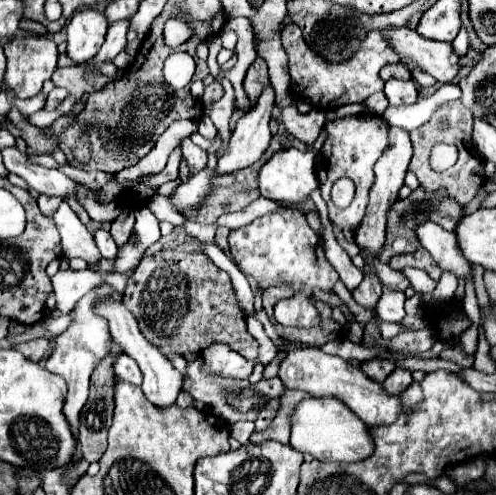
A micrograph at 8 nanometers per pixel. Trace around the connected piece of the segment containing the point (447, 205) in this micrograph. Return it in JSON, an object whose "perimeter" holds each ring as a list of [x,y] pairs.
{"perimeter":[[[417,189],[413,191],[407,199],[401,199],[401,201],[395,201],[393,207],[389,209],[389,217],[387,217],[387,231],[385,231],[385,247],[381,247],[379,251],[379,261],[381,263],[389,263],[389,259],[393,255],[401,255],[401,253],[413,253],[417,251],[419,247],[419,241],[415,237],[415,227],[421,223],[421,221],[435,221],[439,223],[443,229],[447,231],[453,231],[459,217],[461,217],[461,207],[455,203],[455,199],[451,199],[447,195],[445,189],[439,189],[437,193],[429,193],[429,191],[423,191],[423,189]]]}

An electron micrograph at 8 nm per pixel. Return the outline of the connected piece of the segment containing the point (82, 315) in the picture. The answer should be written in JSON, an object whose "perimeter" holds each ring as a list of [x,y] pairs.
{"perimeter":[[[89,291],[79,303],[77,307],[73,309],[73,315],[75,315],[75,321],[73,325],[61,333],[57,339],[55,339],[55,351],[53,355],[45,361],[45,369],[55,373],[55,375],[61,375],[67,383],[67,395],[65,395],[65,405],[63,405],[63,415],[71,427],[71,433],[77,437],[77,427],[79,427],[79,413],[87,401],[87,391],[89,391],[89,377],[93,373],[93,367],[99,363],[101,357],[105,357],[105,353],[109,351],[111,343],[111,335],[109,335],[109,327],[107,327],[107,319],[103,317],[97,317],[93,313],[93,305],[97,301],[97,295],[95,291]]]}

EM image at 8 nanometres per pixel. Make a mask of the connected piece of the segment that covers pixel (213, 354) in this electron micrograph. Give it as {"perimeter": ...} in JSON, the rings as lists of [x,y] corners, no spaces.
{"perimeter":[[[219,343],[203,349],[201,357],[205,359],[205,369],[231,379],[249,379],[255,367],[255,361],[241,357],[231,347],[219,345]]]}

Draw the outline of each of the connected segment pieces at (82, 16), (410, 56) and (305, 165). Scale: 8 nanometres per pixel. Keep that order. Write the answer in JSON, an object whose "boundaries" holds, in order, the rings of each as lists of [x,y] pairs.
{"boundaries":[[[[95,9],[77,11],[67,25],[67,55],[79,65],[93,59],[105,41],[107,27],[103,13]]],[[[387,27],[383,33],[401,55],[401,63],[421,67],[439,83],[451,83],[457,77],[461,69],[461,57],[453,51],[451,43],[429,41],[417,35],[417,31],[405,27]]],[[[281,149],[277,151],[257,175],[263,197],[277,203],[299,203],[311,195],[319,185],[315,171],[315,151]]]]}

